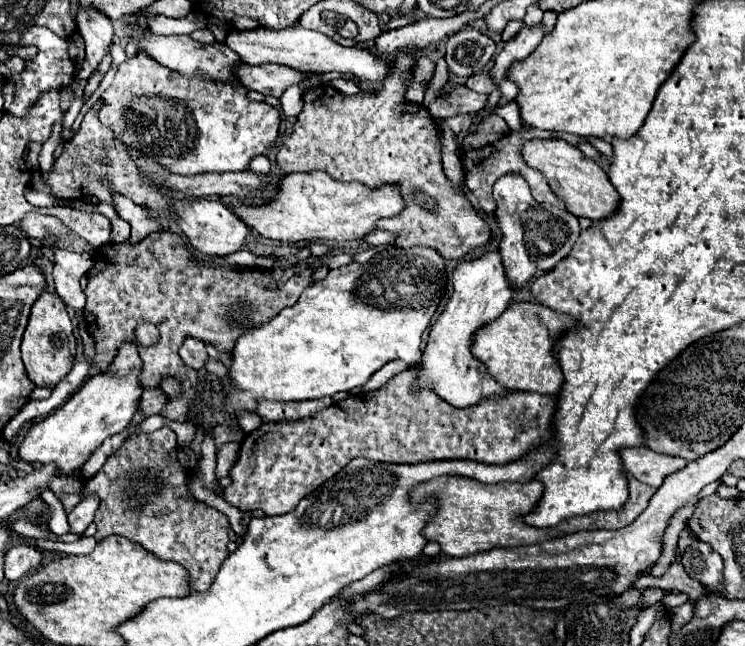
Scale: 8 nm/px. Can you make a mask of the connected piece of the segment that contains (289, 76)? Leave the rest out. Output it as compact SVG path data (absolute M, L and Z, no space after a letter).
M240 64L236 68L236 76L248 90L280 96L288 86L298 84L306 76L314 76L314 72L298 72L294 68L286 68L280 64L260 64L260 66Z

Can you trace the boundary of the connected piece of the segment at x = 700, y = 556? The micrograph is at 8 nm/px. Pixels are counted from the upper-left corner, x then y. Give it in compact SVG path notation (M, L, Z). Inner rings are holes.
M694 540L682 554L682 566L690 578L704 586L722 590L722 558L702 540Z

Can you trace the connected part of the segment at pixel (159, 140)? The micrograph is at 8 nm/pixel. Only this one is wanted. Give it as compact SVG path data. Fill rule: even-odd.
M138 54L130 60L126 60L124 64L120 64L116 68L116 76L114 76L114 82L110 84L108 90L104 90L104 94L100 96L100 100L104 102L102 108L98 110L98 120L102 120L102 124L106 124L112 132L114 132L114 138L120 140L124 146L130 146L134 148L136 152L144 154L144 156L150 156L154 158L160 166L164 166L166 170L174 172L174 174L182 174L182 176L190 176L190 174L200 174L200 172L242 172L248 162L258 156L258 154L264 154L266 148L270 148L278 136L278 128L280 128L280 114L276 108L268 106L266 102L252 102L246 98L246 88L242 86L230 86L226 82L214 82L214 80L208 80L208 78L196 78L196 80L186 80L184 76L180 76L178 72L158 64L154 58L148 58L144 54Z

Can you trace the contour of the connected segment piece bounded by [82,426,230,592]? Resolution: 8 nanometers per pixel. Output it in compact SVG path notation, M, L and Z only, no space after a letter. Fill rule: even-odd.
M164 426L150 434L138 434L130 440L126 440L118 452L108 456L106 464L88 480L82 482L84 496L96 494L100 498L94 522L96 522L96 542L104 540L110 534L120 534L132 542L138 542L148 552L156 554L162 560L174 560L182 564L190 572L190 584L194 586L194 592L204 592L214 582L214 576L218 574L222 560L228 556L228 532L230 522L228 518L218 512L212 506L206 506L204 502L196 500L188 488L188 476L190 472L178 462L176 456L176 434Z

